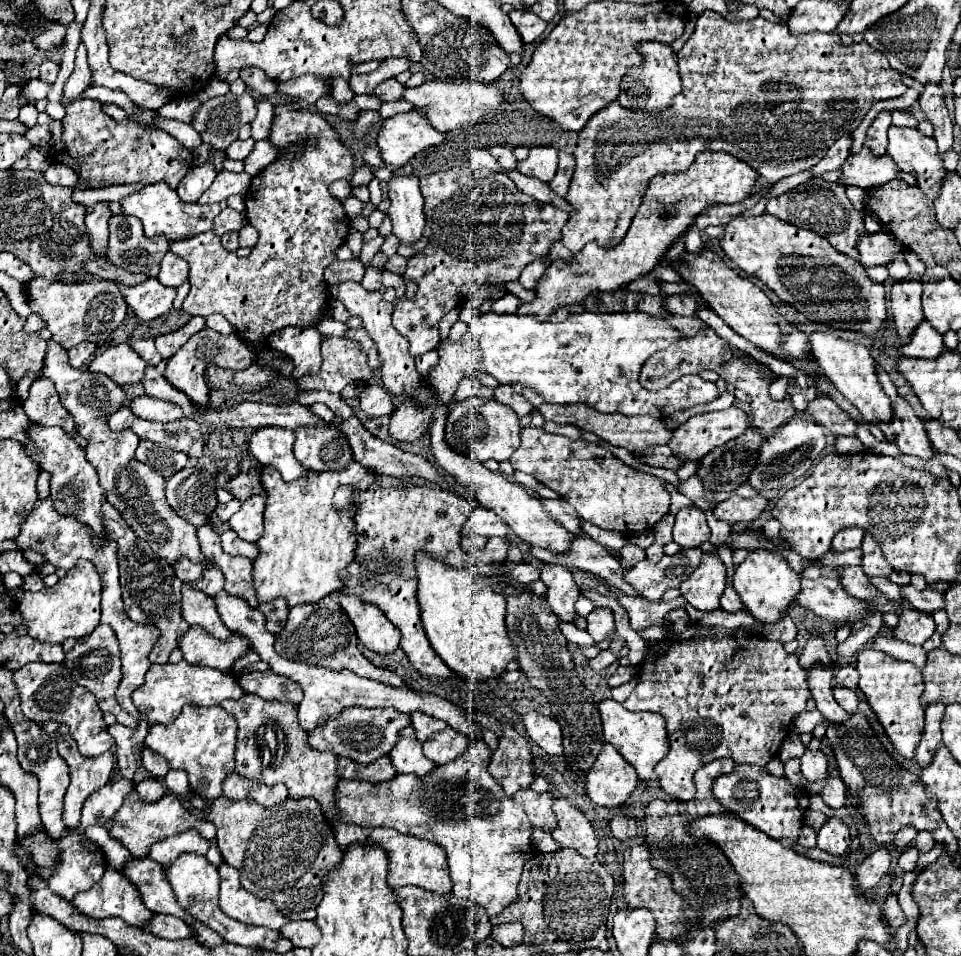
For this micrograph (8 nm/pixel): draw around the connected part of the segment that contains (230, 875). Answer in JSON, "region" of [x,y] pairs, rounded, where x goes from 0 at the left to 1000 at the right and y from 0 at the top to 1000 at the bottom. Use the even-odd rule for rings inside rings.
{"region":[[[231,903],[227,907],[227,913],[229,913],[229,951],[237,959],[241,959],[241,961],[246,961],[250,965],[256,965],[256,968],[275,968],[279,972],[291,972],[293,965],[300,963],[300,961],[296,961],[296,957],[291,957],[291,953],[287,953],[287,949],[283,945],[279,945],[275,940],[266,940],[262,934],[258,934],[250,926],[250,915],[248,915],[248,911],[243,907]]]}

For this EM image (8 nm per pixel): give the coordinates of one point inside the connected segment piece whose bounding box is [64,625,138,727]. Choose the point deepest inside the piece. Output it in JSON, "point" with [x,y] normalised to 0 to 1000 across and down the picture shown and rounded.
{"point":[99,694]}

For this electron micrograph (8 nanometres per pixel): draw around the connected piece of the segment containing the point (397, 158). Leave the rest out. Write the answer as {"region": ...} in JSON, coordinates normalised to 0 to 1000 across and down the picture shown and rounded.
{"region":[[[429,116],[400,124],[393,141],[398,166],[408,175],[418,175],[431,162],[460,152],[462,147],[464,139],[452,135],[441,120]]]}

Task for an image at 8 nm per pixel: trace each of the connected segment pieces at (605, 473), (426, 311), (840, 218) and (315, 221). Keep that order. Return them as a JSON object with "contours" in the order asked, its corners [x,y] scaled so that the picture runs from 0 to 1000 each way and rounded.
{"contours":[[[[545,447],[541,452],[541,468],[531,484],[537,493],[556,497],[564,507],[583,516],[606,543],[645,558],[676,555],[697,535],[697,516],[693,503],[672,493],[664,493],[635,472],[608,459],[574,455],[558,447]]],[[[475,175],[450,181],[437,187],[437,200],[441,204],[441,248],[445,250],[445,258],[439,265],[427,269],[425,281],[420,286],[420,292],[429,292],[435,296],[433,311],[429,315],[418,311],[412,317],[408,329],[408,340],[427,357],[429,373],[437,373],[443,367],[456,363],[456,338],[466,325],[470,325],[493,302],[499,302],[504,298],[527,298],[531,294],[537,294],[549,275],[570,267],[572,258],[585,252],[585,237],[591,233],[589,221],[547,206],[533,191],[533,187],[508,177],[493,179],[487,175]]],[[[843,187],[837,200],[824,198],[810,206],[801,206],[797,210],[797,221],[818,233],[824,233],[828,237],[837,237],[837,240],[849,242],[851,246],[857,246],[870,263],[884,267],[889,271],[891,271],[891,250],[897,244],[901,244],[897,225],[882,210],[878,196],[874,191],[862,191],[857,187]]],[[[287,112],[285,131],[281,137],[281,147],[293,156],[298,152],[310,152],[316,150],[320,143],[329,145],[329,152],[318,156],[318,160],[310,162],[306,168],[287,166],[281,171],[273,181],[268,181],[262,187],[262,196],[256,204],[256,225],[258,233],[268,240],[271,250],[268,256],[262,260],[258,269],[248,269],[246,265],[239,265],[231,258],[229,248],[223,242],[208,244],[200,250],[191,250],[187,254],[177,254],[177,263],[189,269],[198,277],[198,306],[189,317],[189,323],[196,329],[221,329],[229,327],[237,334],[239,340],[243,340],[246,350],[252,353],[264,367],[262,367],[262,380],[260,384],[243,390],[243,401],[252,405],[254,409],[271,409],[275,405],[283,405],[285,396],[291,392],[283,380],[277,380],[271,369],[277,365],[289,376],[298,376],[293,367],[287,367],[281,363],[279,355],[296,344],[296,342],[329,342],[333,332],[337,329],[341,321],[341,298],[337,294],[337,281],[350,273],[350,263],[354,256],[358,256],[362,248],[362,225],[358,225],[358,217],[352,208],[348,208],[341,202],[341,194],[352,187],[362,187],[368,181],[368,168],[366,158],[360,156],[341,124],[333,118],[325,116],[304,116],[300,112]]]]}

